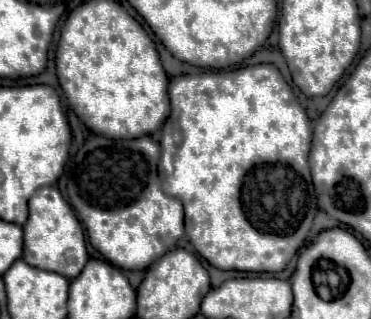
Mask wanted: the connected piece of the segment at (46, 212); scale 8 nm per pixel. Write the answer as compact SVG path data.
M42 187L30 199L30 217L24 225L24 255L22 259L38 269L60 273L68 279L78 277L88 261L84 229L76 219L72 207L64 201L56 187Z

